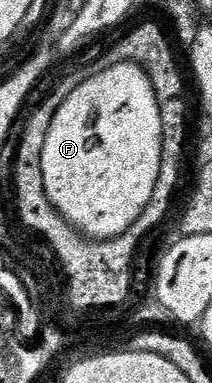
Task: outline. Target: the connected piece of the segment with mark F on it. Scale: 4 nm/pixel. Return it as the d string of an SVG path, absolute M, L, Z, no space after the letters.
M122 61L119 65L108 65L100 70L88 81L80 80L65 103L61 103L53 127L49 127L49 135L45 135L41 171L45 191L59 214L84 238L102 243L132 229L147 210L149 199L153 199L163 154L163 111L147 72L139 65Z

